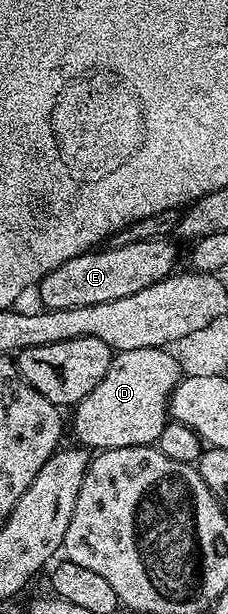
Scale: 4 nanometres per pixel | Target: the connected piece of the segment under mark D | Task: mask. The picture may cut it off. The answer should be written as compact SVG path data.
M166 348L115 353L111 366L93 391L74 406L75 437L91 451L155 445L169 420L171 393L178 387L181 370L174 352Z

